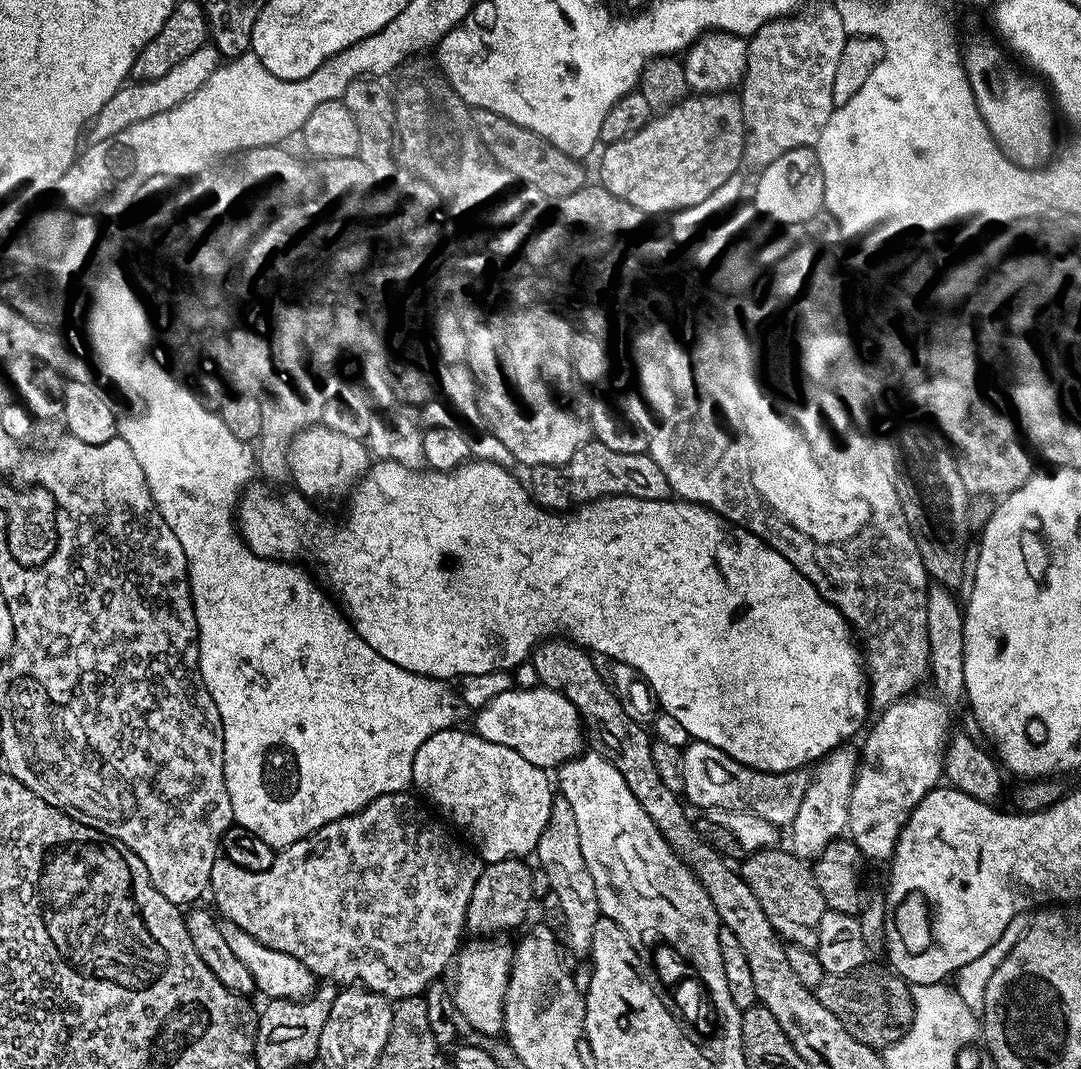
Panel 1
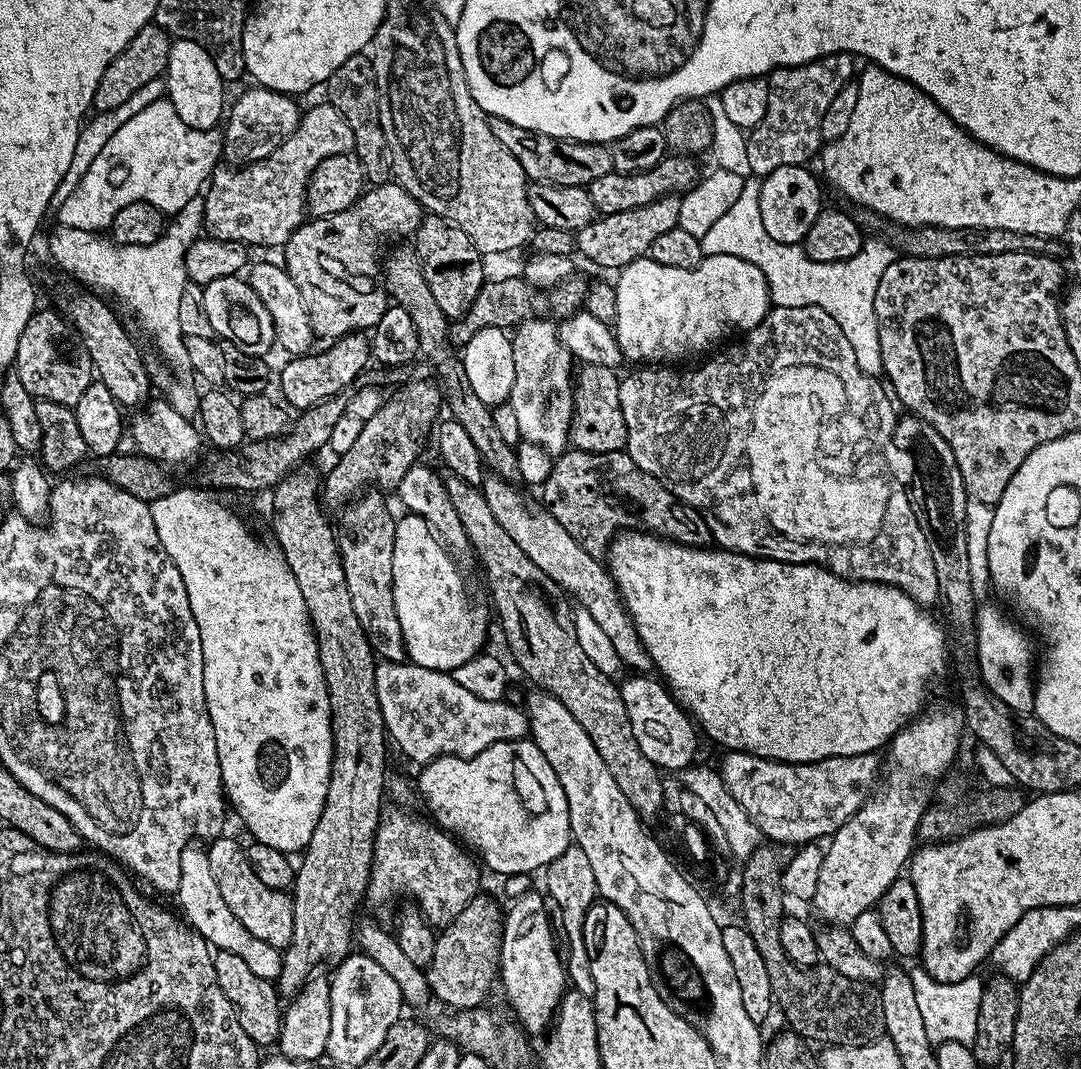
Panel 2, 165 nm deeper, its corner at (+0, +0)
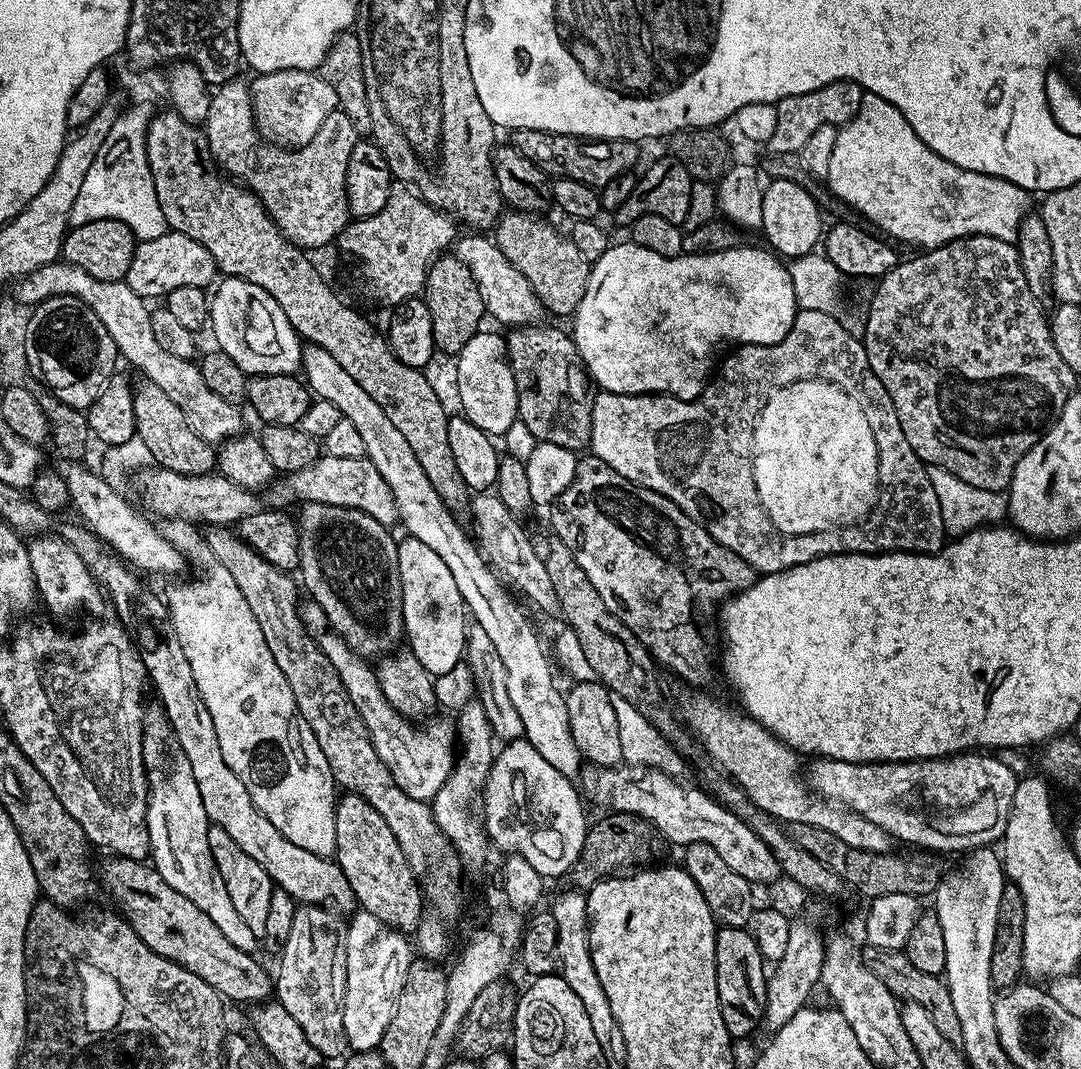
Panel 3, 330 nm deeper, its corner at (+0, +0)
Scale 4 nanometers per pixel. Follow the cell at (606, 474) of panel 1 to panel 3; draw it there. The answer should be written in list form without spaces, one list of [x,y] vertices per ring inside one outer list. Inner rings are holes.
[[[591,454],[584,455],[577,459],[573,481],[566,486],[566,490],[551,505],[552,528],[556,531],[553,532],[555,539],[570,546],[570,554],[574,554],[574,558],[578,558],[578,566],[582,566],[582,571],[585,572],[586,578],[590,578],[594,590],[598,590],[598,598],[602,598],[602,602],[606,602],[606,610],[610,610],[610,614],[617,616],[640,639],[642,646],[648,649],[648,653],[652,655],[653,660],[661,669],[669,668],[674,675],[681,676],[685,685],[708,686],[704,684],[708,684],[712,680],[712,663],[715,660],[717,663],[718,660],[718,620],[716,617],[718,609],[724,601],[732,599],[733,596],[744,592],[751,584],[756,583],[758,579],[756,569],[748,565],[742,558],[738,558],[738,554],[734,554],[734,550],[719,544],[704,529],[704,525],[699,520],[689,518],[677,504],[670,502],[670,498],[649,488],[638,486],[634,482],[630,482],[630,478],[622,478],[622,474],[618,474],[618,470],[606,466],[606,462],[602,462],[602,458]]]

